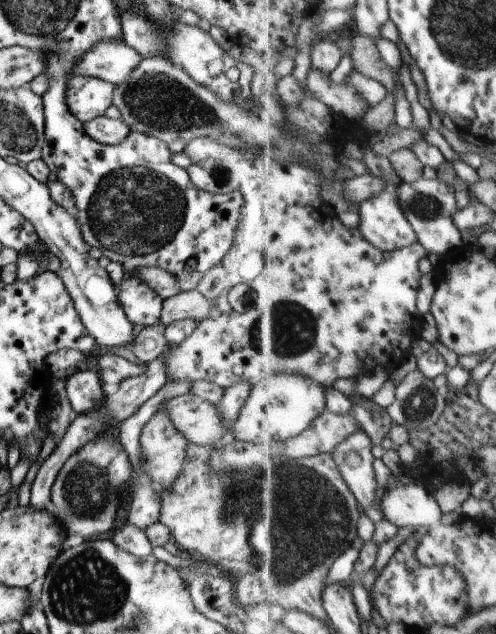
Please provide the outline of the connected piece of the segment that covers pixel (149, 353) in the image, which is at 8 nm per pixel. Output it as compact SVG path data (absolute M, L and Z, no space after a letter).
M162 323L154 324L144 328L134 338L131 349L140 362L146 365L165 352L168 342L164 338L164 330L166 328Z

